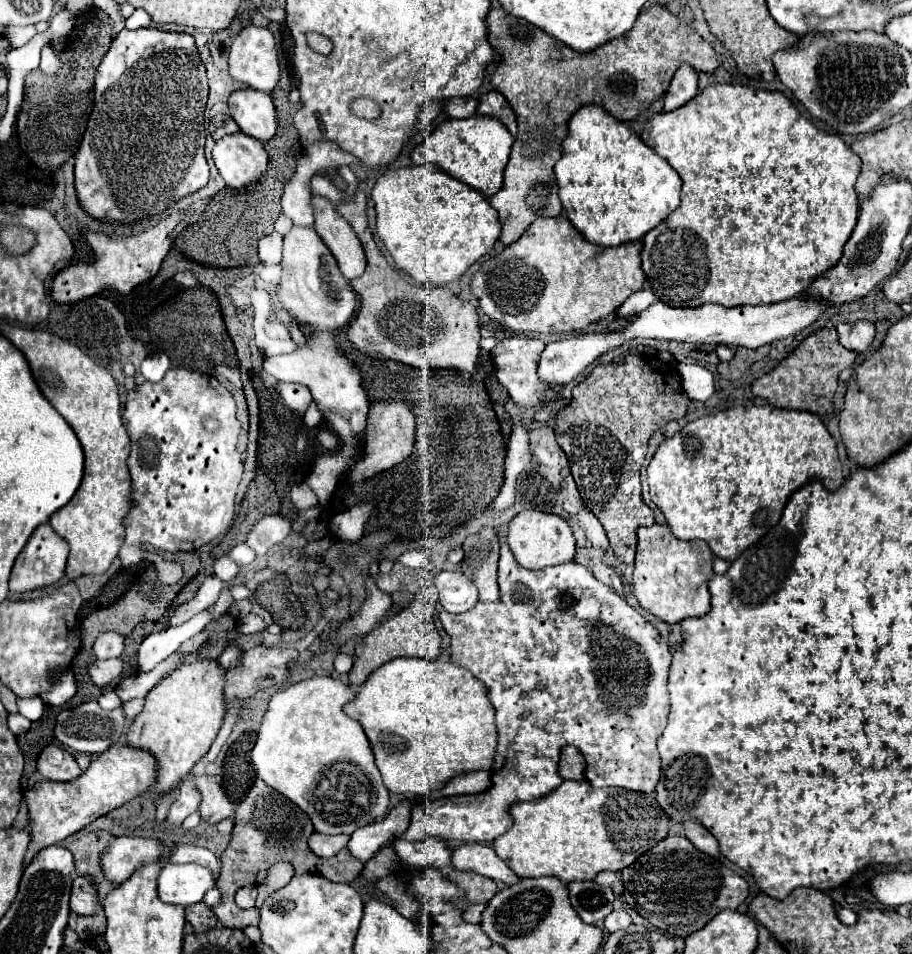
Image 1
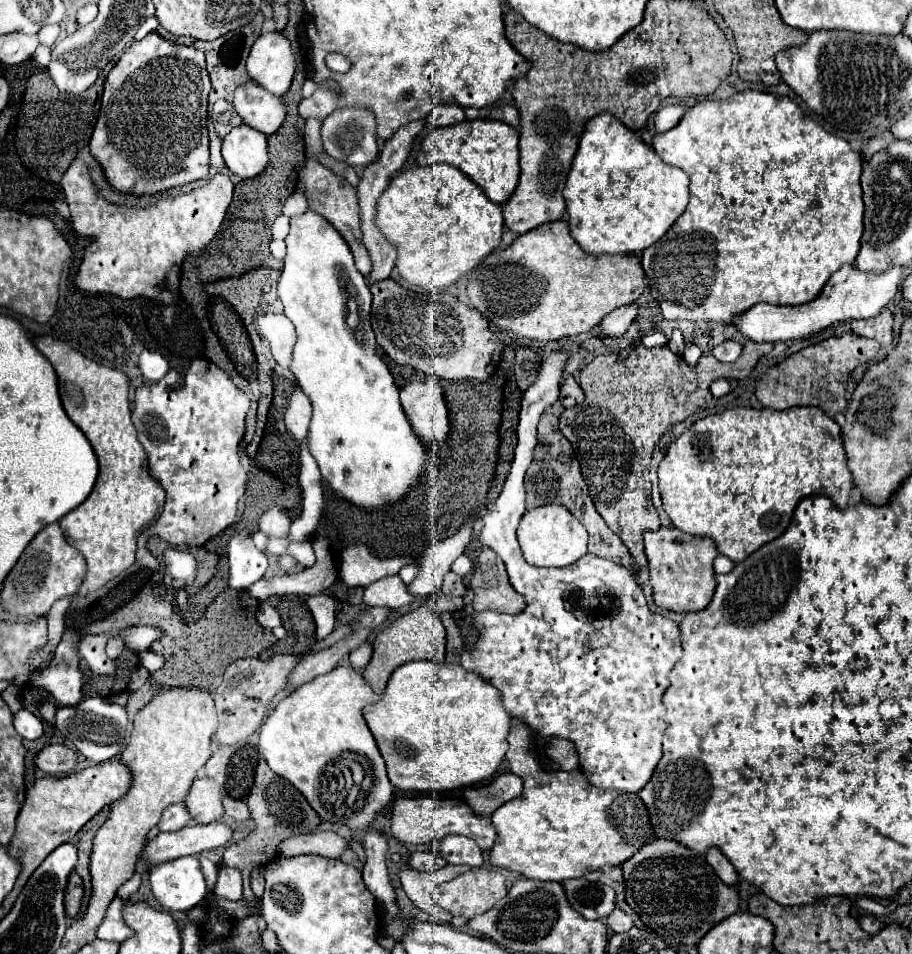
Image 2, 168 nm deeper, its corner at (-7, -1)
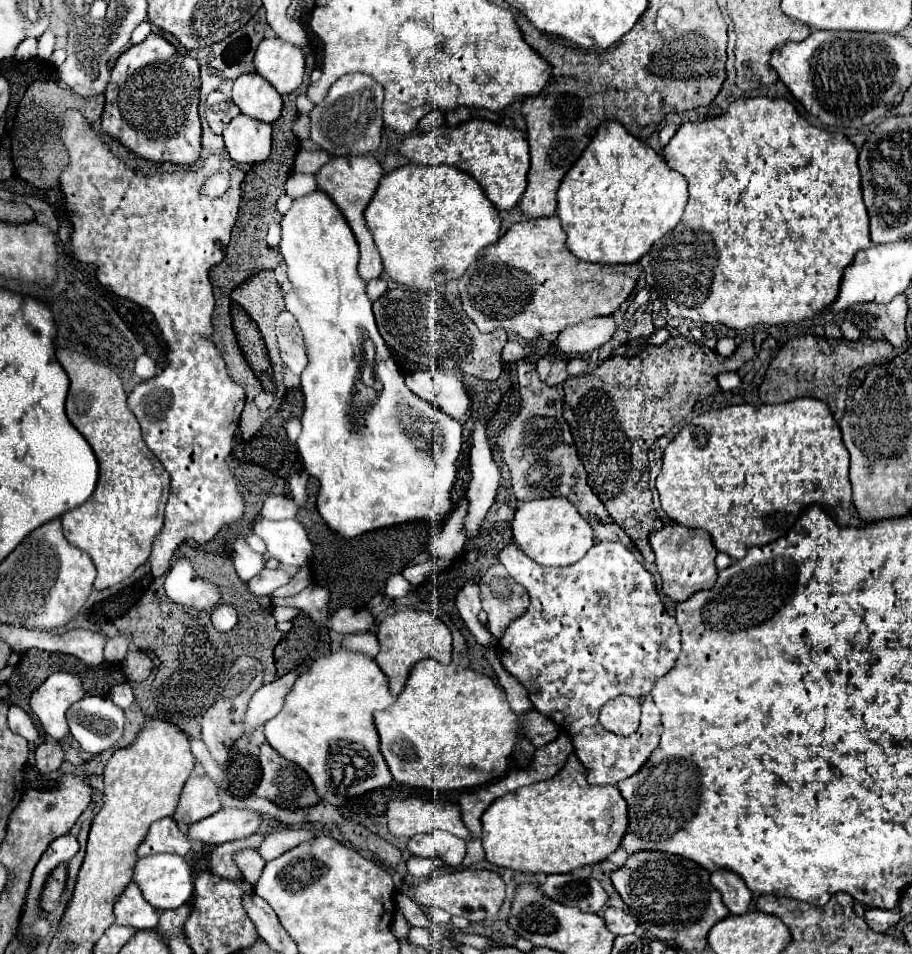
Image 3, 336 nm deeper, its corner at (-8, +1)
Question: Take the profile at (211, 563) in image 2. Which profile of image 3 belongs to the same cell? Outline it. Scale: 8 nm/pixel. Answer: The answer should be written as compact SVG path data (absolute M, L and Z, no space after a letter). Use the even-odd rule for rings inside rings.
M187 545L179 547L177 557L187 557L197 575L213 581L223 591L221 603L231 603L237 607L239 623L229 633L215 631L211 625L211 611L199 611L193 607L183 607L173 603L163 589L163 577L155 579L149 591L141 597L137 605L133 605L123 617L115 621L123 635L129 635L133 643L153 661L151 675L141 683L129 683L135 695L135 701L143 709L149 719L165 719L179 727L189 739L201 737L201 717L213 705L217 697L217 689L229 673L233 661L241 655L249 655L261 661L265 667L263 685L275 679L275 663L273 649L283 639L283 633L275 627L275 617L271 613L271 599L265 597L263 607L259 607L259 597L247 591L247 583L243 583L235 569L233 561L221 555L205 553L201 549L193 549Z

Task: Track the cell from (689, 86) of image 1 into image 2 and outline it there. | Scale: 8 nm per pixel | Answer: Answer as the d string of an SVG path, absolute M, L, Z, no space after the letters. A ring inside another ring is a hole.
M670 105L670 107L664 107L656 113L654 117L654 123L656 123L656 131L658 133L664 133L668 129L672 129L680 117L686 113L686 107L684 105Z

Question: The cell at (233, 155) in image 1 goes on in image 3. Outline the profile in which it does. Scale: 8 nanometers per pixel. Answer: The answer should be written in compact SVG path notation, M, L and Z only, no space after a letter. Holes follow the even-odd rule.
M237 115L231 119L231 123L225 127L223 131L223 139L225 139L225 147L231 155L231 159L235 163L247 163L247 165L253 165L253 163L261 163L269 157L269 151L271 151L271 125L269 123L261 123L257 119L249 119L247 115Z

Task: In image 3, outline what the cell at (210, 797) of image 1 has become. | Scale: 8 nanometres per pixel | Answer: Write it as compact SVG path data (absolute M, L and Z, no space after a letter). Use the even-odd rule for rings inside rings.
M189 777L183 785L179 805L173 813L177 823L197 823L221 809L219 797L217 797L217 785L211 781L211 777Z

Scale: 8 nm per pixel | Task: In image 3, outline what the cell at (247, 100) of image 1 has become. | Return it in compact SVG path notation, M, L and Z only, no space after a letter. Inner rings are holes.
M259 73L237 77L233 85L233 103L241 113L265 123L273 123L281 115L281 95Z

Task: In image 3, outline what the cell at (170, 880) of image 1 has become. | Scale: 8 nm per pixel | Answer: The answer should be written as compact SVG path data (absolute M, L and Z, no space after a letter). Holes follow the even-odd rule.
M149 855L137 859L133 867L133 883L141 889L143 897L147 903L151 903L157 911L167 911L167 909L177 909L185 905L191 895L193 895L193 871L189 863L179 857L179 855Z

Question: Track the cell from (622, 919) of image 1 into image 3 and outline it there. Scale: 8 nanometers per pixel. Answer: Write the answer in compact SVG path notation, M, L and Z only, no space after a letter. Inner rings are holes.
M607 907L603 913L603 919L605 919L607 929L615 935L629 935L629 933L635 933L635 929L637 929L637 921L623 909Z

